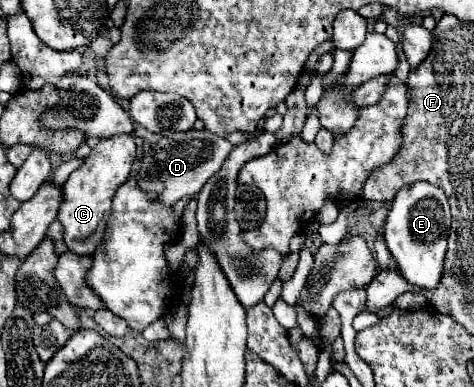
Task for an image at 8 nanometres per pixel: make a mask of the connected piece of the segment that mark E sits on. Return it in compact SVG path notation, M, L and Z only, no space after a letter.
M413 183L399 189L385 223L385 243L397 261L403 277L411 285L435 289L441 281L443 259L447 251L447 235L451 225L449 203L441 187L431 183Z

